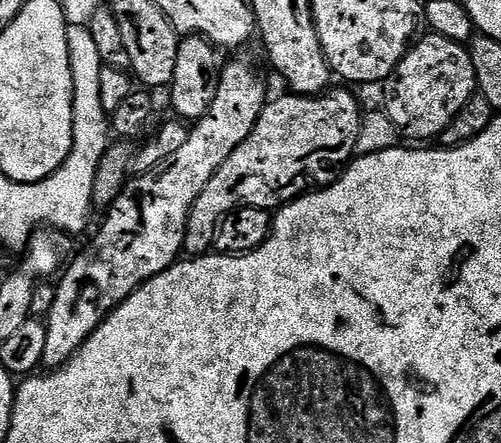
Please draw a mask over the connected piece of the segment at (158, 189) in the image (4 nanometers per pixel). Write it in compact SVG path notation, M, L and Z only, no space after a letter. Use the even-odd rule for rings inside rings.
M244 64L223 65L214 102L207 114L191 125L186 146L179 148L178 154L170 154L170 158L166 158L151 172L137 175L137 180L136 177L129 179L120 197L107 209L108 217L101 222L100 233L73 260L71 257L66 271L59 277L54 306L46 314L46 350L42 354L45 369L55 370L69 364L80 347L120 303L130 298L130 294L134 294L134 290L142 287L147 280L162 274L181 259L186 222L194 202L198 202L202 190L206 190L210 178L214 178L218 166L222 166L222 162L226 162L226 158L230 158L230 154L234 154L234 150L238 150L238 146L250 138L250 130L254 130L265 103L264 84L254 69Z

